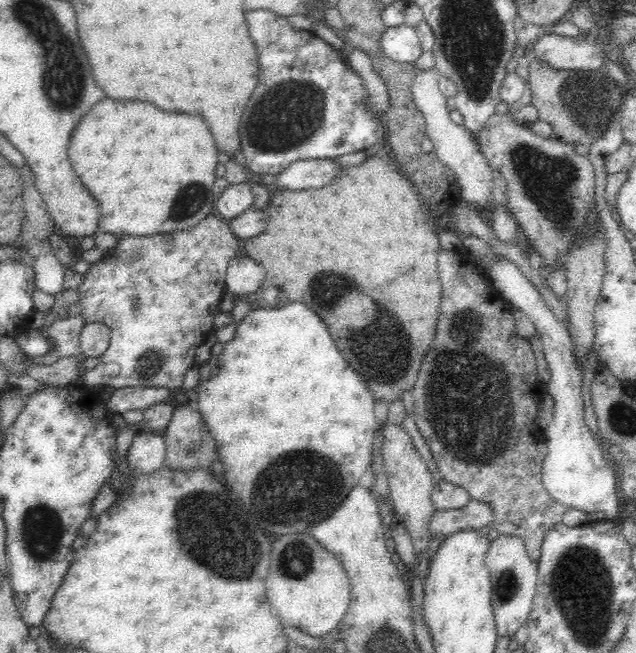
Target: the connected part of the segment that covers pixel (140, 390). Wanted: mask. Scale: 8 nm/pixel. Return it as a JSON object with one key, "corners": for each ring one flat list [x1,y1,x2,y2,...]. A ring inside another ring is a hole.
{"corners":[[122,387,115,389,111,399,103,403,110,412,143,410,151,404,162,402,170,392,166,387]]}

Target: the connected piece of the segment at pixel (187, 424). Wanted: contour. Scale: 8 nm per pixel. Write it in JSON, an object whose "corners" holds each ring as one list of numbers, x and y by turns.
{"corners":[[188,403,174,407,170,422,160,432,166,443,165,461,163,466,168,470,196,470,196,468,210,469,216,460,216,439,212,437,208,425,199,410,194,410]]}

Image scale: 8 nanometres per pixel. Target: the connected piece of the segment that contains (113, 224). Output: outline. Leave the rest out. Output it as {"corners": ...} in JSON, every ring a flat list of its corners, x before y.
{"corners":[[102,98,76,126,68,143,74,172,98,202,98,227,110,235,146,237,156,232,186,230,214,211,213,184,218,148,200,116,164,112,148,102]]}

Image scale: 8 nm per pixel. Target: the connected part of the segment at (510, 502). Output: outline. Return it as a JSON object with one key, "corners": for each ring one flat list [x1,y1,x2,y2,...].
{"corners":[[462,248,440,252,438,258,439,281,442,287,442,300,440,300,440,312,437,314,437,325,435,328,435,337,432,341,432,350,428,350,422,358,420,364,420,372,418,372,417,380,412,388,414,404,413,416,415,417,416,428,419,430,425,443,432,454,432,458,439,468,441,480,449,482,454,486,463,488,470,497,470,500,483,502,492,511,493,519,490,524,502,536,517,536,524,543,526,552,532,561,538,563,541,553,541,542,543,541,545,532,551,528,553,524,562,521,564,515,572,510,570,507,556,502,550,496,550,493,544,488,542,483,542,466,547,453,547,444,545,443,545,435,542,434,540,427,536,424,538,408,540,408,541,383,537,378,537,368,534,359,534,353,530,348,526,338,522,338,516,332,516,323,518,314,504,301,499,293,495,291,493,285,490,284,490,277,481,273,480,266,472,262,473,258,464,253]]}

